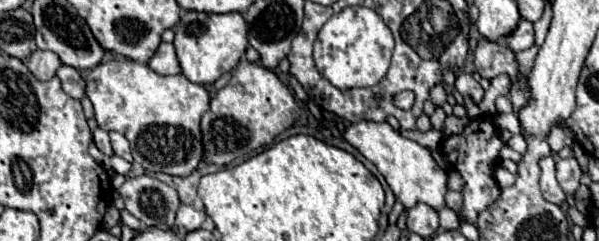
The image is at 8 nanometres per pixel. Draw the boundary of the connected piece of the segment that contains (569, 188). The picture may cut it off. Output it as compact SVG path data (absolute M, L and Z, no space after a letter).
M575 157L557 159L557 181L567 195L573 195L581 181L581 167Z

